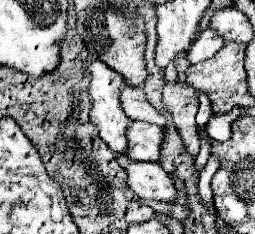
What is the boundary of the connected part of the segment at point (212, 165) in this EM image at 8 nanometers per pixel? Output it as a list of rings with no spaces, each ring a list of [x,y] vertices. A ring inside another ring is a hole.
[[[209,156],[209,162],[199,176],[199,196],[201,196],[201,202],[205,206],[211,206],[211,178],[213,178],[213,172],[217,172],[217,158]]]

